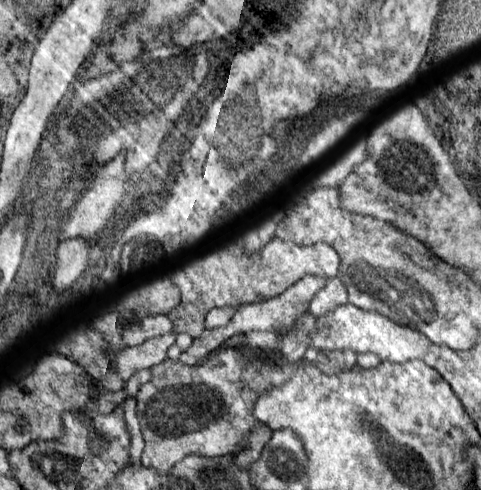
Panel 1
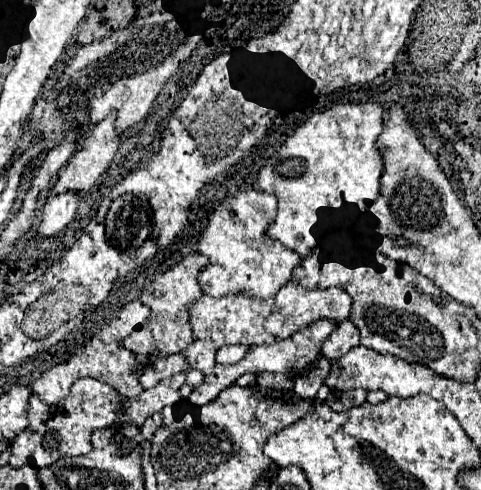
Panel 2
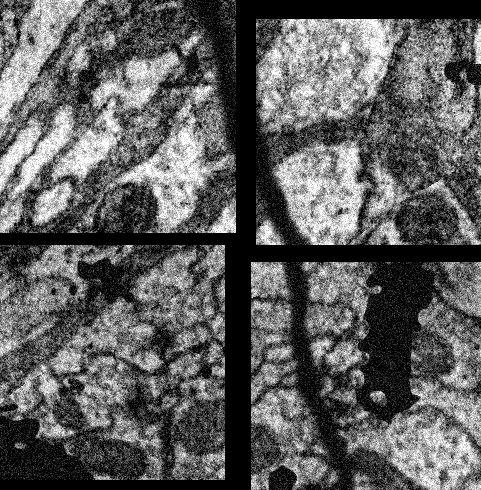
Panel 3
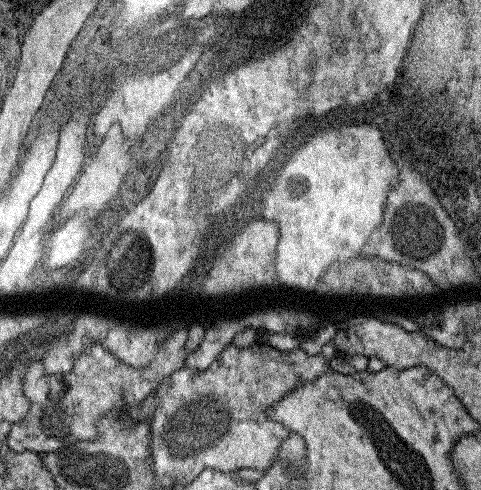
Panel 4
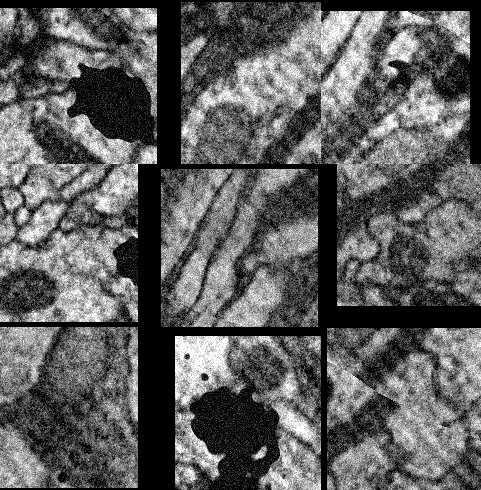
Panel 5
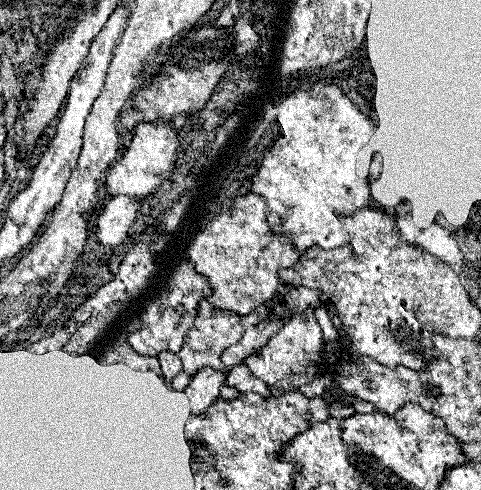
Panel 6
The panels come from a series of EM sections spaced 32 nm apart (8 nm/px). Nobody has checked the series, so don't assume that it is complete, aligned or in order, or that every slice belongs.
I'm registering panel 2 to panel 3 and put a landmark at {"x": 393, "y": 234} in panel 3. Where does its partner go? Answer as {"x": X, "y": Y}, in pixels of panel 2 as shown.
{"x": 385, "y": 216}

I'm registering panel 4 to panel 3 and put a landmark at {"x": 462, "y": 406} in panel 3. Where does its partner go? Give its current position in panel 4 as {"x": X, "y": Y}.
{"x": 454, "y": 366}

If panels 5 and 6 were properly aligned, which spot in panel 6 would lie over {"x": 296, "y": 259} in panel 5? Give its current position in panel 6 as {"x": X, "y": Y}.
{"x": 176, "y": 119}

